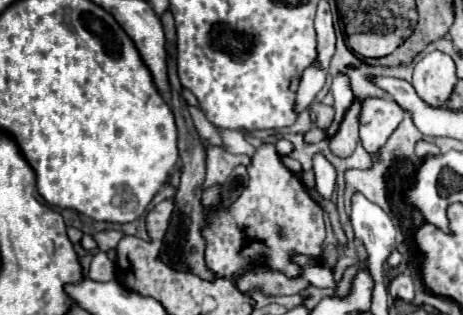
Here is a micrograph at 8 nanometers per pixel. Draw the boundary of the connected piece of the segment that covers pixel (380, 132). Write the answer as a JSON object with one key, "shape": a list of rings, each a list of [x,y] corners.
{"shape":[[[365,98],[361,100],[359,114],[359,138],[363,148],[373,154],[377,152],[391,132],[405,118],[405,110],[401,110],[393,98]]]}

